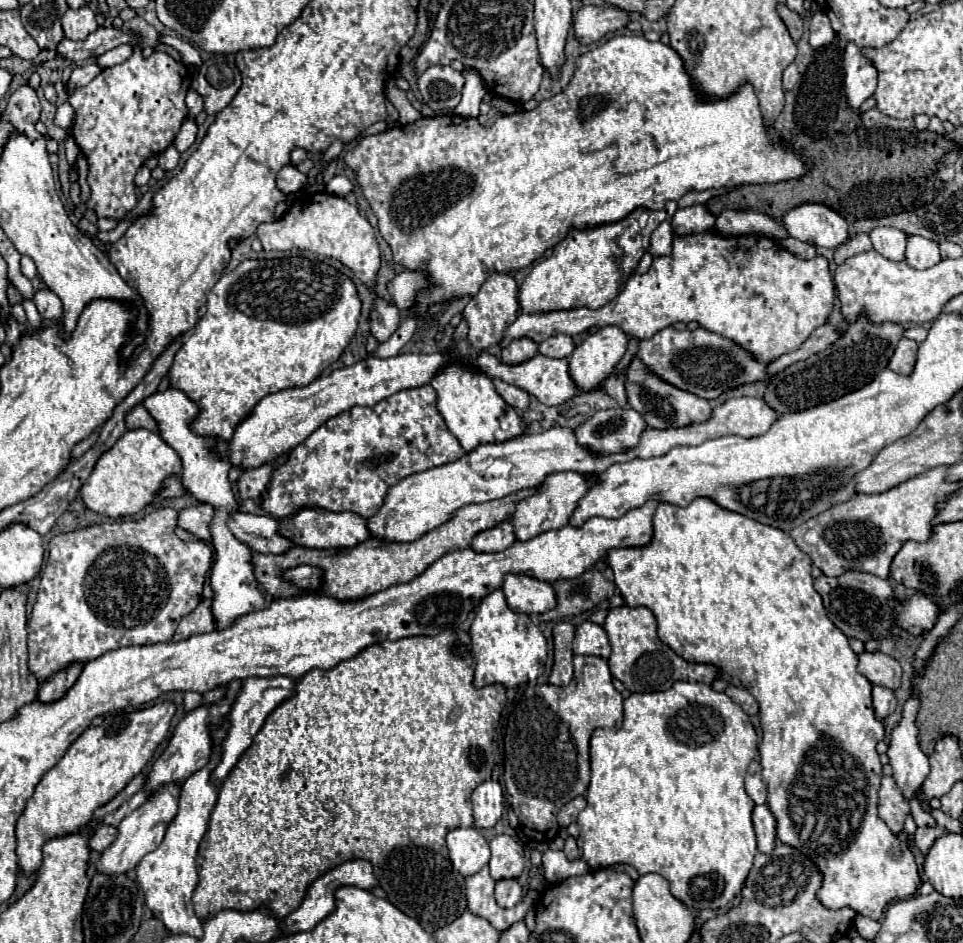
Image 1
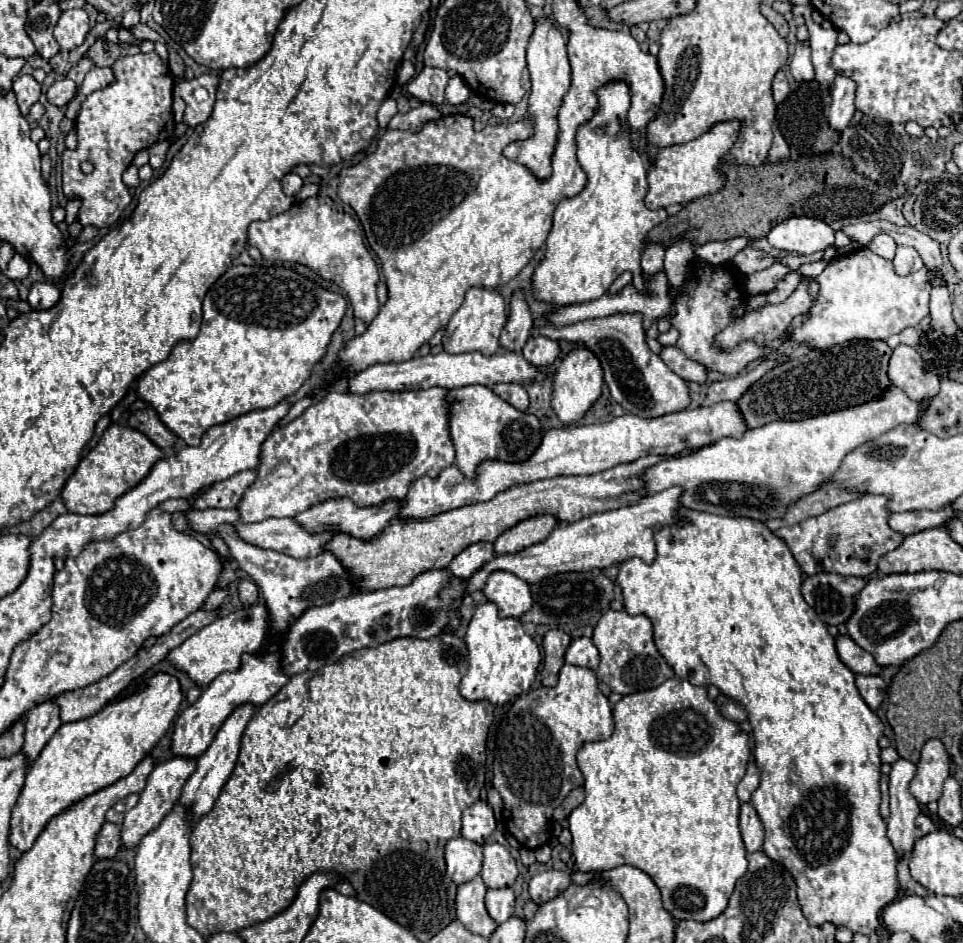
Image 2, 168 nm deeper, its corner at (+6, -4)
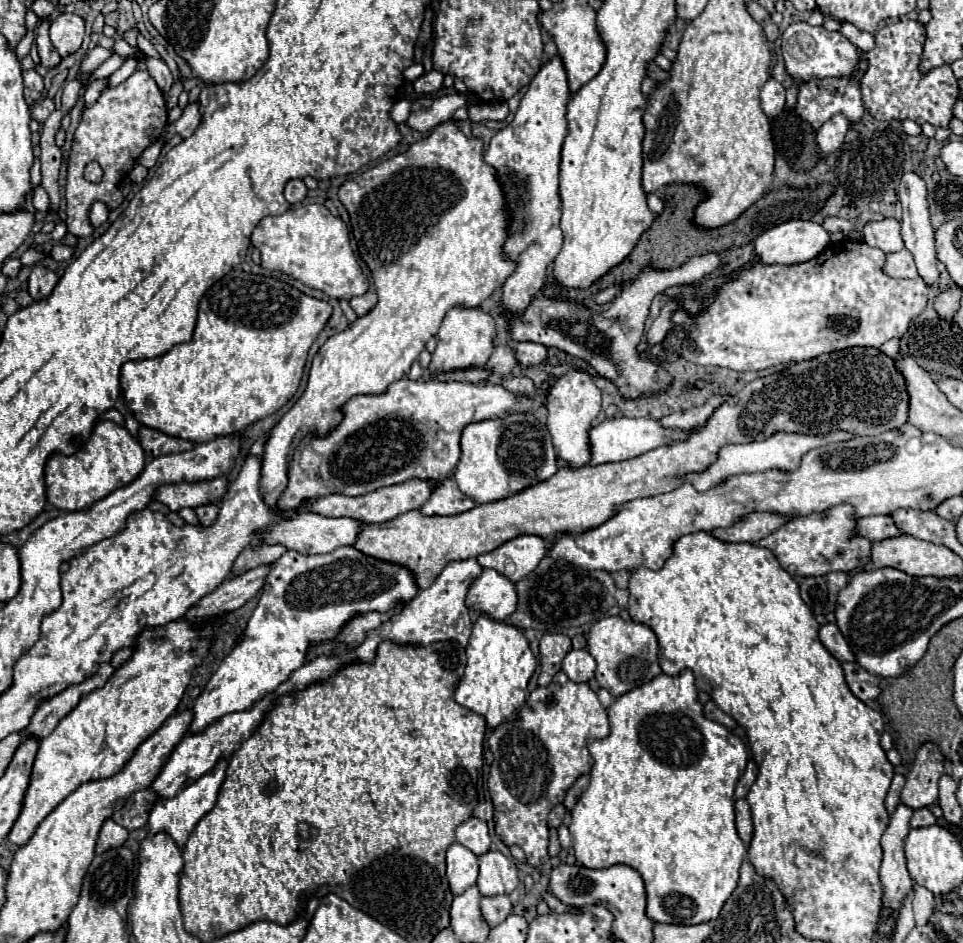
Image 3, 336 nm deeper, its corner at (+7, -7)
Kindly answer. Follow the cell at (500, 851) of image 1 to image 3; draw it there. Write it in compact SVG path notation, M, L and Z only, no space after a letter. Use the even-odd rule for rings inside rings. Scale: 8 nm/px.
M486 852L478 856L480 874L478 874L478 888L482 896L496 896L496 894L510 894L518 886L518 868L514 860L506 858L502 852Z

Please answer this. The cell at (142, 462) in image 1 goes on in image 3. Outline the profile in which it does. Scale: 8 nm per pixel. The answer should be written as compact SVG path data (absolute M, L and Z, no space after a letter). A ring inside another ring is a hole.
M98 422L92 430L92 436L88 438L88 442L84 444L82 450L78 450L72 456L54 454L48 460L48 464L46 464L46 496L48 496L48 502L52 506L56 506L58 510L66 510L66 512L88 510L94 502L106 498L106 494L134 482L134 478L138 478L138 474L144 470L144 464L146 464L146 456L144 456L142 444L138 442L136 436L132 436L124 426L118 426L114 422Z

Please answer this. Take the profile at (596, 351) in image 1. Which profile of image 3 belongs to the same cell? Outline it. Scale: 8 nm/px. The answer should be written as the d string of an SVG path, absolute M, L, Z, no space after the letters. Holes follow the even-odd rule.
M568 370L560 376L554 386L548 390L546 408L548 408L548 422L546 428L552 436L552 444L558 450L558 456L570 464L570 468L580 468L590 460L588 452L588 430L592 420L598 416L602 404L602 394L594 384L592 376L584 370Z

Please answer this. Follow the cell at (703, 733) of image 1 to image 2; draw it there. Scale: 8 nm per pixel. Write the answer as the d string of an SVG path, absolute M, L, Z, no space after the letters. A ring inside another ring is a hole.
M677 677L667 679L665 683L661 683L655 689L647 689L647 691L639 691L639 693L631 693L631 695L621 697L621 701L617 701L613 705L613 721L615 721L615 731L609 739L587 742L577 753L579 769L583 771L583 777L587 781L585 801L577 809L573 809L573 813L569 815L569 829L573 835L571 849L575 855L577 869L579 871L613 869L613 867L619 867L617 865L617 859L619 859L625 865L639 867L641 871L645 871L653 879L653 883L661 891L663 907L673 915L673 919L679 919L679 921L681 919L693 919L699 923L715 919L727 907L727 901L735 889L735 881L739 877L743 877L743 873L747 871L747 851L743 847L743 839L739 833L739 799L735 795L735 787L737 787L739 779L743 779L743 771L747 769L747 761L751 755L747 733L743 735L743 731L739 731L737 723L731 723L719 715L715 703L711 703L707 699L705 687L695 687L689 681L683 681Z

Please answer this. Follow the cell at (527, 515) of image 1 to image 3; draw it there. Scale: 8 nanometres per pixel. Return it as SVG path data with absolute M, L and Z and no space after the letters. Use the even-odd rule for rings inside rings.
M522 534L518 538L504 542L502 546L498 546L492 552L480 554L478 562L484 568L494 568L496 572L504 574L512 582L518 582L526 574L530 574L544 556L546 556L546 540L536 534ZM508 560L512 560L512 564L516 568L512 568L512 570L504 568L504 564Z

